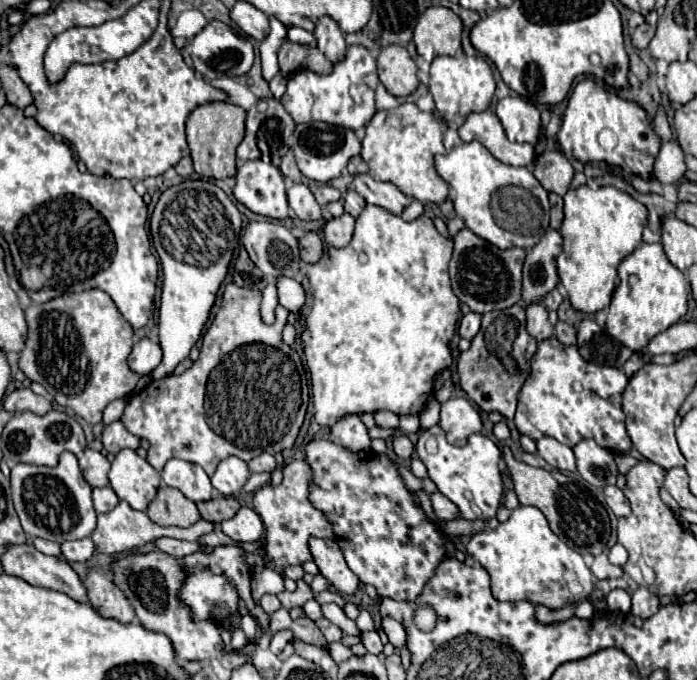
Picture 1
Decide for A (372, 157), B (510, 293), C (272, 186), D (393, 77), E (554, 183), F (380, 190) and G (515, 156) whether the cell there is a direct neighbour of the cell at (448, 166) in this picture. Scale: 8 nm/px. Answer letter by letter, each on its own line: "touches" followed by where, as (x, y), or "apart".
A: touches (436, 169)
B: touches (494, 244)
C: apart
D: apart
E: touches (534, 176)
F: apart
G: touches (494, 156)

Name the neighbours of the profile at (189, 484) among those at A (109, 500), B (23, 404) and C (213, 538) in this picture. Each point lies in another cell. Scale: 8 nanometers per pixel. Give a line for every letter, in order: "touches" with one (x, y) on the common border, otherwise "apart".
A: apart
B: apart
C: apart

